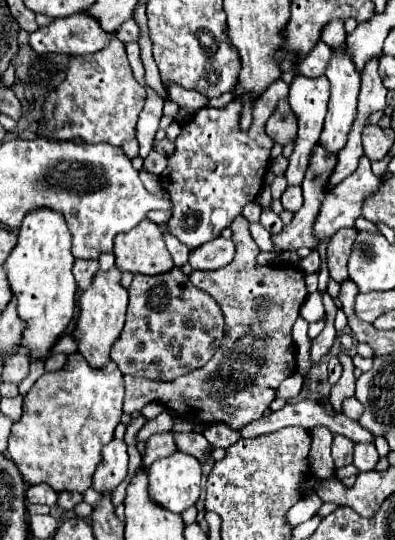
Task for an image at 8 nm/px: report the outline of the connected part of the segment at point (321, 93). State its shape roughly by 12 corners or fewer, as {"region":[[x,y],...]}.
{"region":[[295,76],[299,136],[285,178],[301,184],[327,114],[329,80]]}

